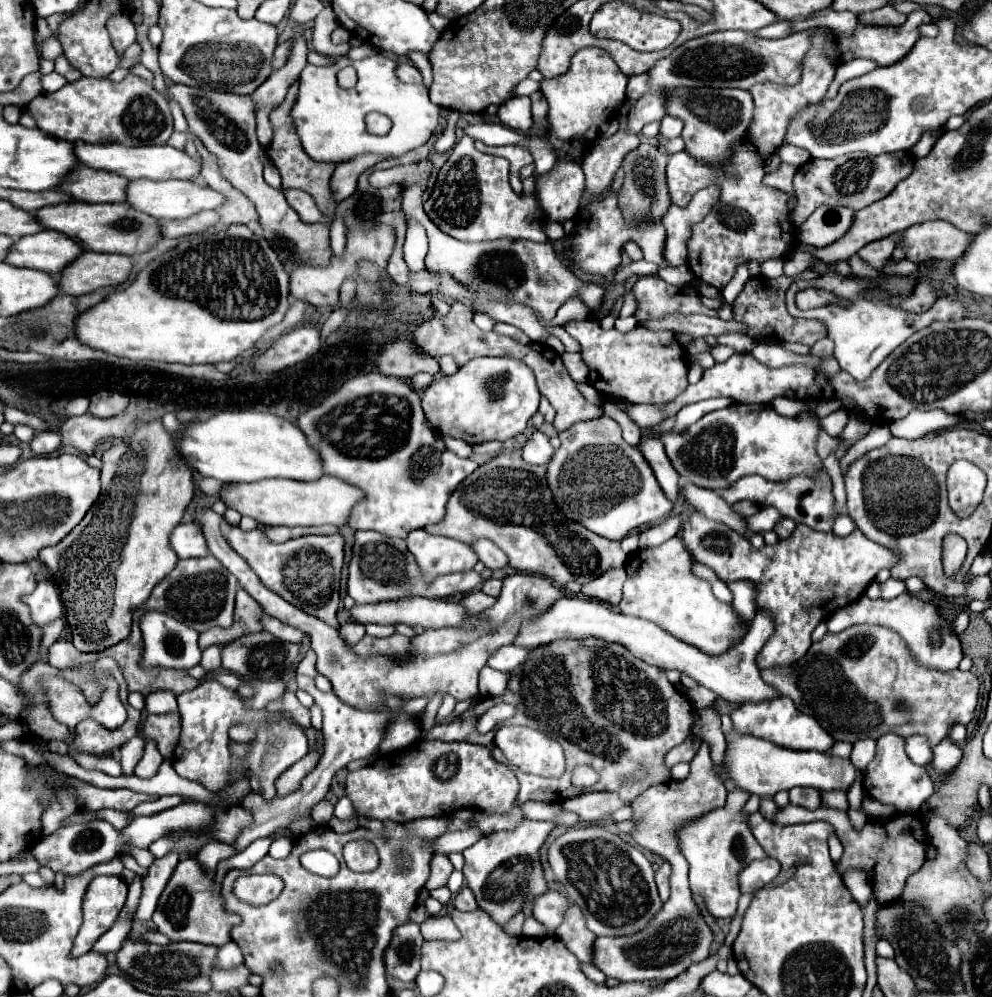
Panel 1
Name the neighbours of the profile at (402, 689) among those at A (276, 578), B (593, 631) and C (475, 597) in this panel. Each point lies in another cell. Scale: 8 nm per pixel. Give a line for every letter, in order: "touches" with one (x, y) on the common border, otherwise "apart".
A: touches (268, 587)
B: touches (537, 616)
C: touches (489, 606)

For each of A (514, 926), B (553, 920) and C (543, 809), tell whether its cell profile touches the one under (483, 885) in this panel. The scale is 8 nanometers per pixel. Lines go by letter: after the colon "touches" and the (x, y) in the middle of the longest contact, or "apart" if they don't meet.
A: touches (512, 917)
B: touches (542, 893)
C: touches (539, 820)

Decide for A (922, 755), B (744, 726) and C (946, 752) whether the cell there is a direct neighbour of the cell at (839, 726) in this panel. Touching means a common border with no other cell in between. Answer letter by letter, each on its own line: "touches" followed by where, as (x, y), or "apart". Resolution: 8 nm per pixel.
A: touches (921, 735)
B: touches (809, 715)
C: touches (940, 742)

